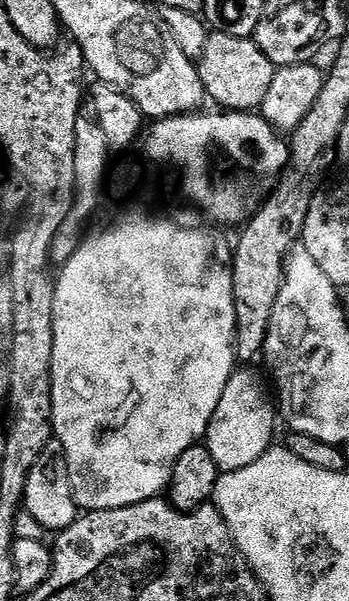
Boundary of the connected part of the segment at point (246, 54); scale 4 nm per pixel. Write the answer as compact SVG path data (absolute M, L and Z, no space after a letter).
M209 34L208 44L204 50L204 56L198 60L200 69L200 80L204 86L204 94L209 100L217 103L217 108L226 111L246 111L255 112L266 101L266 93L270 90L270 85L274 82L278 68L258 49L255 38L242 39L240 37L230 37L229 35Z

